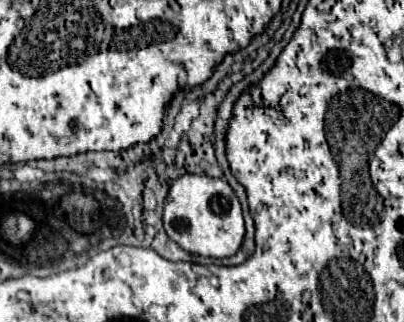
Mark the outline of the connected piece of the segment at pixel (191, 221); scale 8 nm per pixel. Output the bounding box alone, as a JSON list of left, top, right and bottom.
[163,175,245,257]

